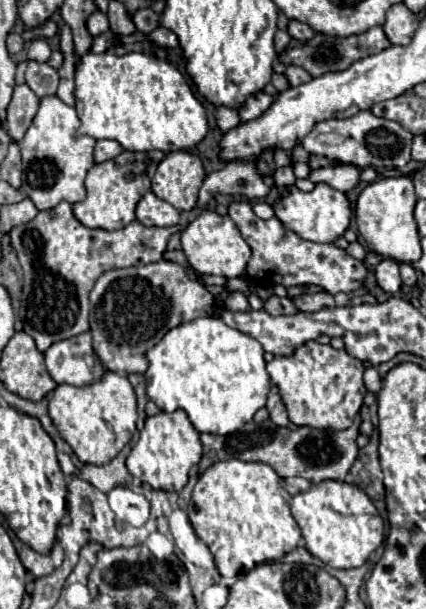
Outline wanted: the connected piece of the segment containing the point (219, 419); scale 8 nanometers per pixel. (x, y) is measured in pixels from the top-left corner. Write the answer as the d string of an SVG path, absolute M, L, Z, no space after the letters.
M198 317L194 321L170 329L160 339L160 343L146 353L146 357L150 361L148 371L144 373L148 397L156 403L160 411L172 413L176 409L184 409L188 413L190 423L200 433L212 435L234 433L248 421L252 421L254 413L266 405L266 397L270 391L270 375L266 373L262 345L256 339L240 333L238 329L228 327L216 317Z

